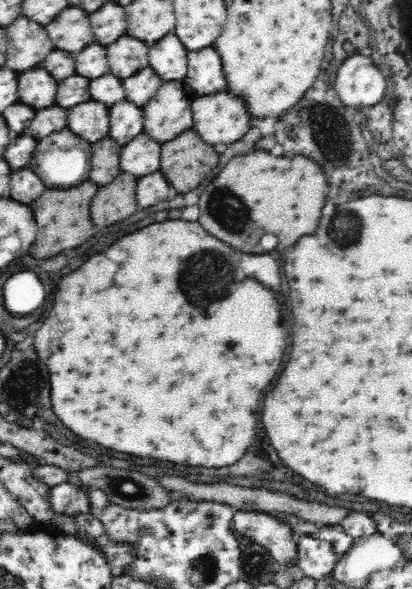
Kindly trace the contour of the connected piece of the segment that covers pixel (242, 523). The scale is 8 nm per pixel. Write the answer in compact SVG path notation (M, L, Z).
M235 510L232 527L236 533L246 535L252 542L266 548L280 565L295 567L297 543L290 524L265 512Z

